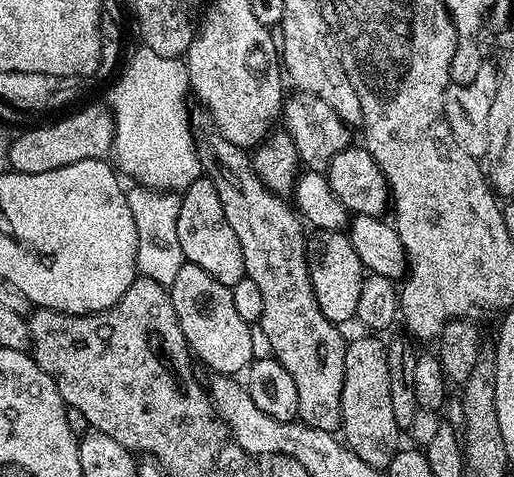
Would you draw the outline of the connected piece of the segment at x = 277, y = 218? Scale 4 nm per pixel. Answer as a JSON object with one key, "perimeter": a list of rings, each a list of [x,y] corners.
{"perimeter":[[[191,108],[190,129],[194,133],[198,158],[202,160],[203,174],[209,177],[212,183],[216,183],[216,192],[219,193],[220,203],[224,207],[224,216],[228,218],[228,223],[236,234],[240,251],[244,251],[246,276],[252,279],[252,283],[256,283],[256,287],[260,287],[264,298],[264,315],[260,324],[264,327],[265,335],[268,335],[268,343],[272,343],[272,356],[296,382],[298,417],[303,425],[334,433],[342,424],[340,395],[344,389],[344,355],[348,341],[347,338],[342,338],[342,333],[338,330],[341,328],[335,322],[329,321],[324,311],[320,311],[320,303],[316,303],[306,262],[308,233],[304,222],[287,202],[287,206],[282,202],[285,200],[279,194],[264,187],[254,170],[251,154],[245,148],[224,139],[207,109]]]}

